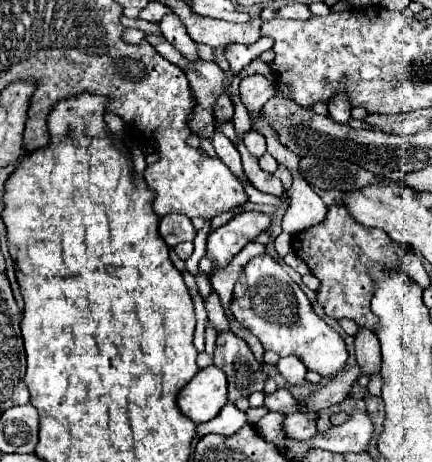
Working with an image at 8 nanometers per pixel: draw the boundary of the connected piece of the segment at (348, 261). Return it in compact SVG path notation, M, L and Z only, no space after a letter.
M330 206L324 222L292 236L292 248L308 264L310 272L322 282L318 302L324 312L336 320L350 318L360 326L376 332L376 316L370 310L372 278L368 278L368 262L384 262L386 266L402 268L402 250L380 228L358 224L344 206Z

